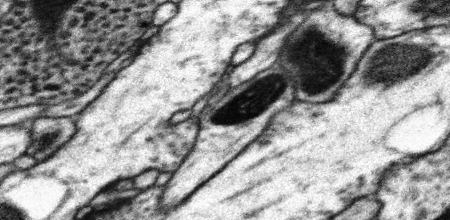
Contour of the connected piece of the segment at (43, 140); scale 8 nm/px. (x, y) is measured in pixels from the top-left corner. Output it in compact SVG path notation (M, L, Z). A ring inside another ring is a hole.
M41 116L32 120L30 130L33 141L25 154L30 155L36 163L41 163L69 142L77 126L69 117Z

